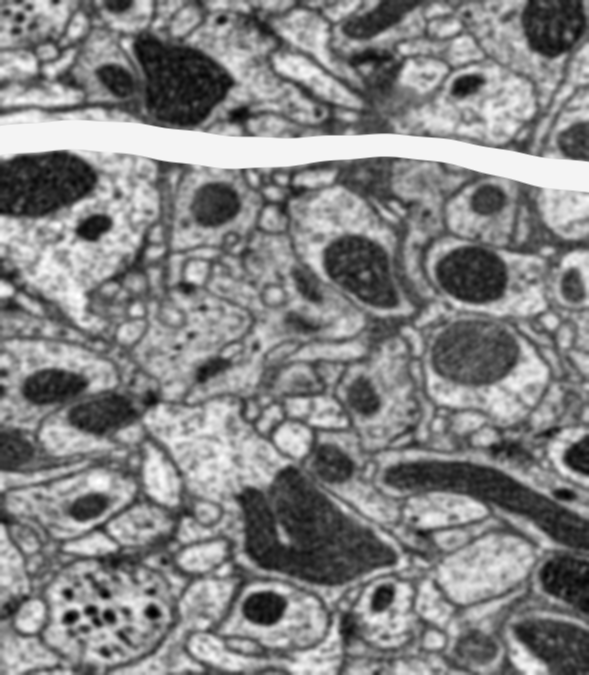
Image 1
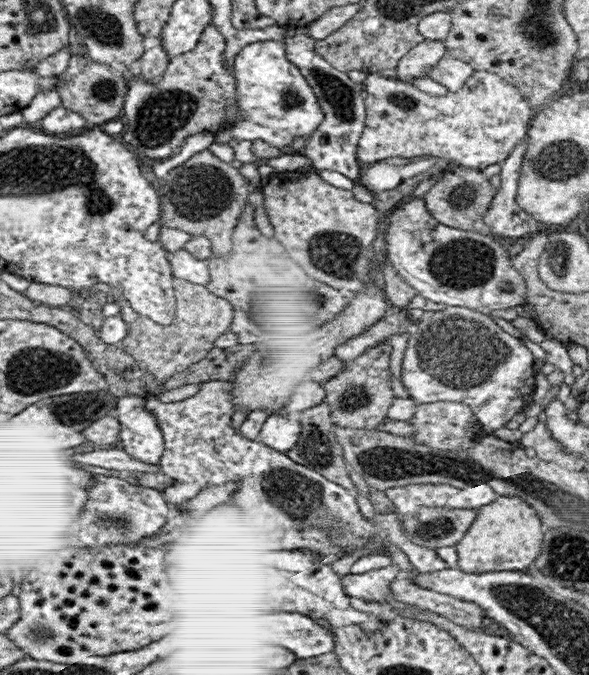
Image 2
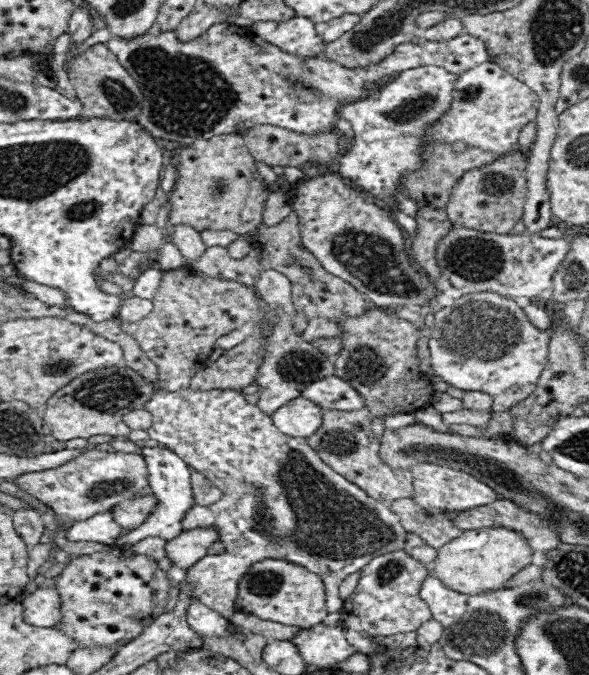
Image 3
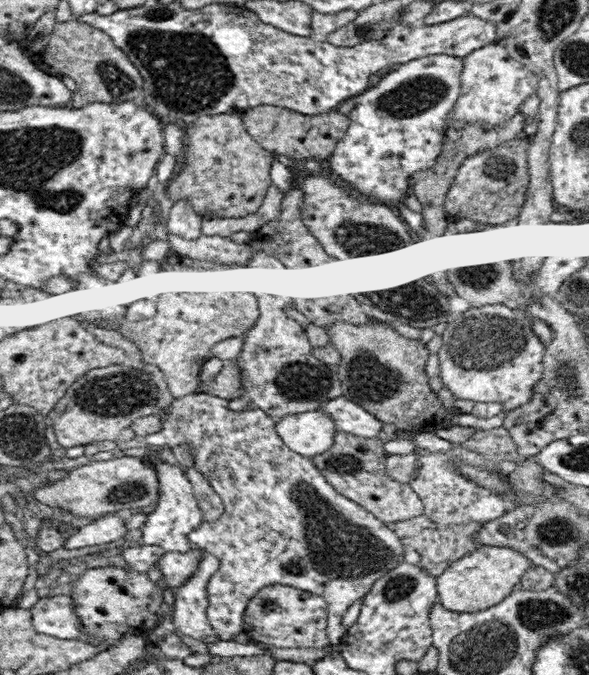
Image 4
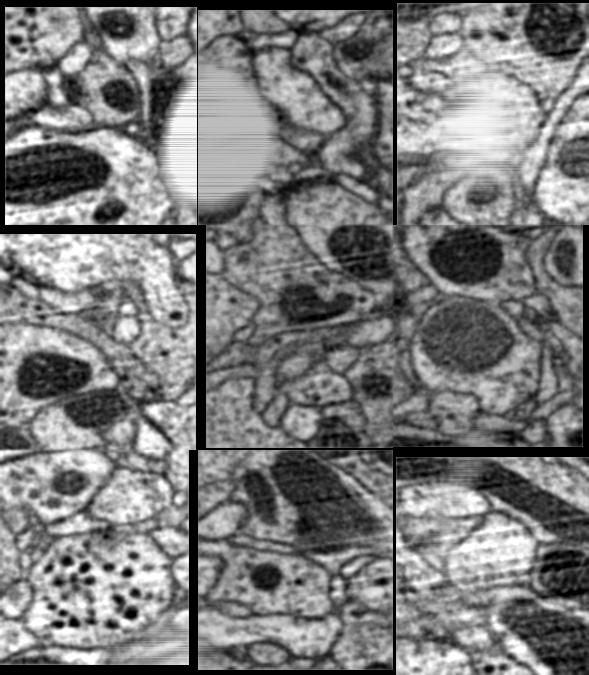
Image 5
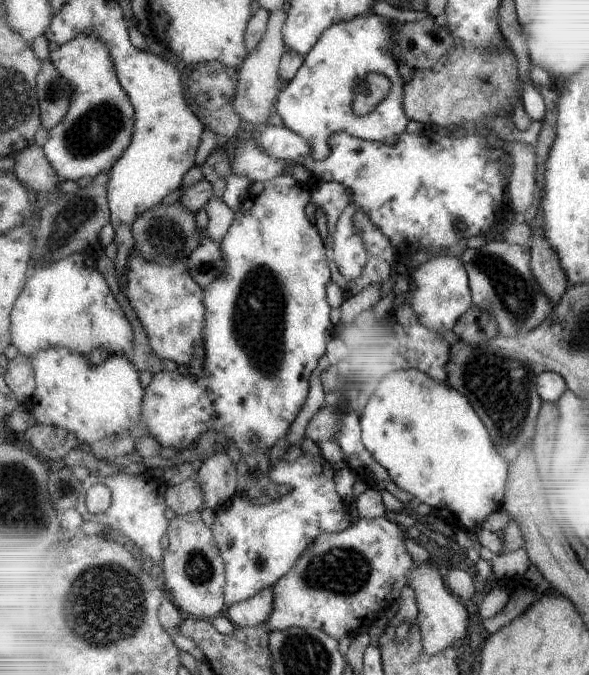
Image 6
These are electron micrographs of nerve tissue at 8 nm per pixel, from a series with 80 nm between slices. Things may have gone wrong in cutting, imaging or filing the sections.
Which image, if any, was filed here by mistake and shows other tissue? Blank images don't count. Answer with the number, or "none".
6

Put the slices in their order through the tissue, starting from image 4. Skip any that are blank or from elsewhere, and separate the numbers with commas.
4, 3, 1, 5, 2

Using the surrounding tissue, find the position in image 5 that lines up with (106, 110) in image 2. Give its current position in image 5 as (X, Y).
(122, 112)

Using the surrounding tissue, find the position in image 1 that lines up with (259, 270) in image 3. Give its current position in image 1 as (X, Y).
(258, 284)

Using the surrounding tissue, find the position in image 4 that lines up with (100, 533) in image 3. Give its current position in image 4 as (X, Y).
(101, 542)

